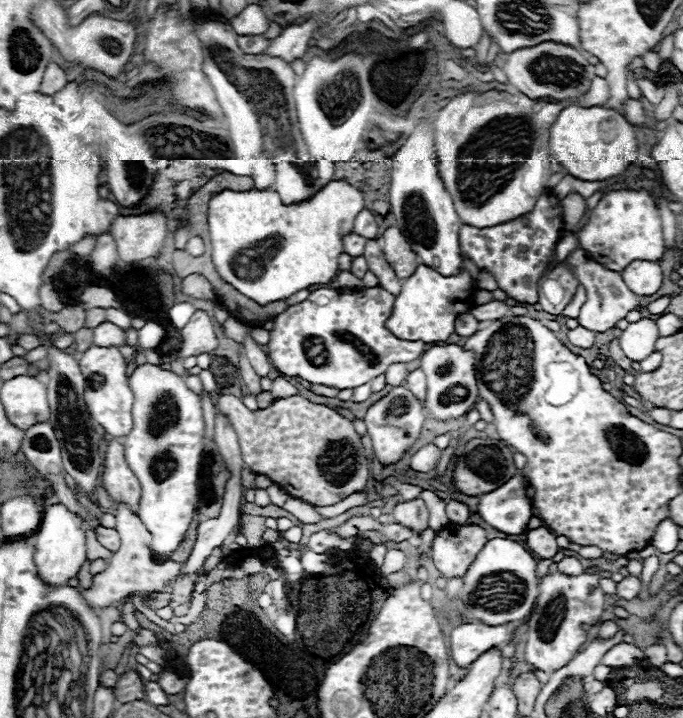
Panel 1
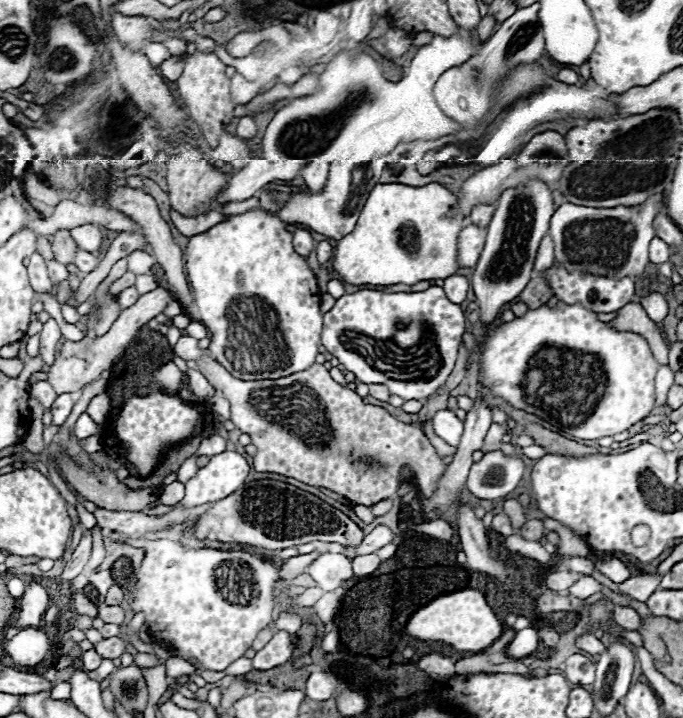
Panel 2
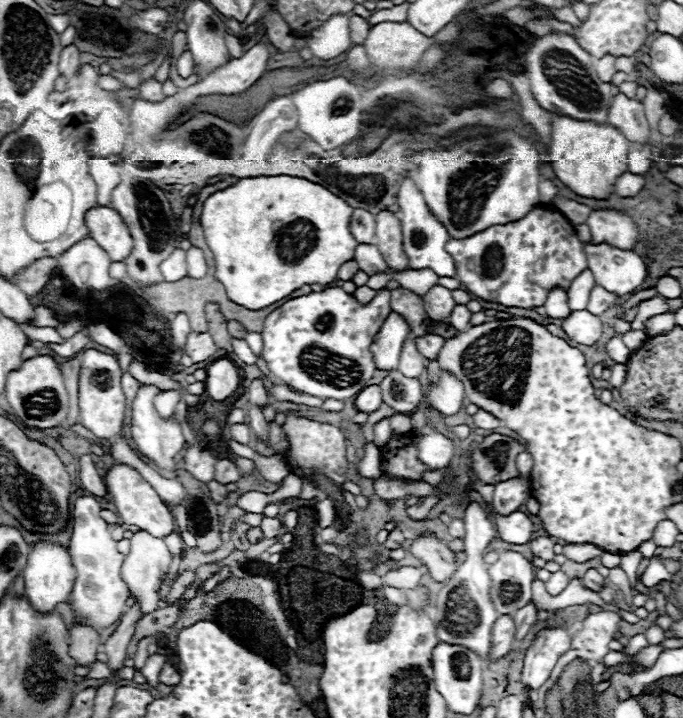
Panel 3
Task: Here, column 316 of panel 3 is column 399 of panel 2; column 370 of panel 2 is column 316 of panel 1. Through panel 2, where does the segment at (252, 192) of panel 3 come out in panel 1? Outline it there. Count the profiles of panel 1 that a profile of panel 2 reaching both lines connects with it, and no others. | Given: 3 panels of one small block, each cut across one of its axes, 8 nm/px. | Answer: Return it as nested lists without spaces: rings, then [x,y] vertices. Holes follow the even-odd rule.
[[[330,182],[312,198],[298,204],[282,204],[276,190],[222,190],[208,202],[208,230],[212,242],[212,262],[224,282],[258,304],[284,300],[302,288],[332,282],[338,274],[338,256],[344,252],[344,236],[352,232],[354,218],[364,208],[362,194],[348,182]]]

